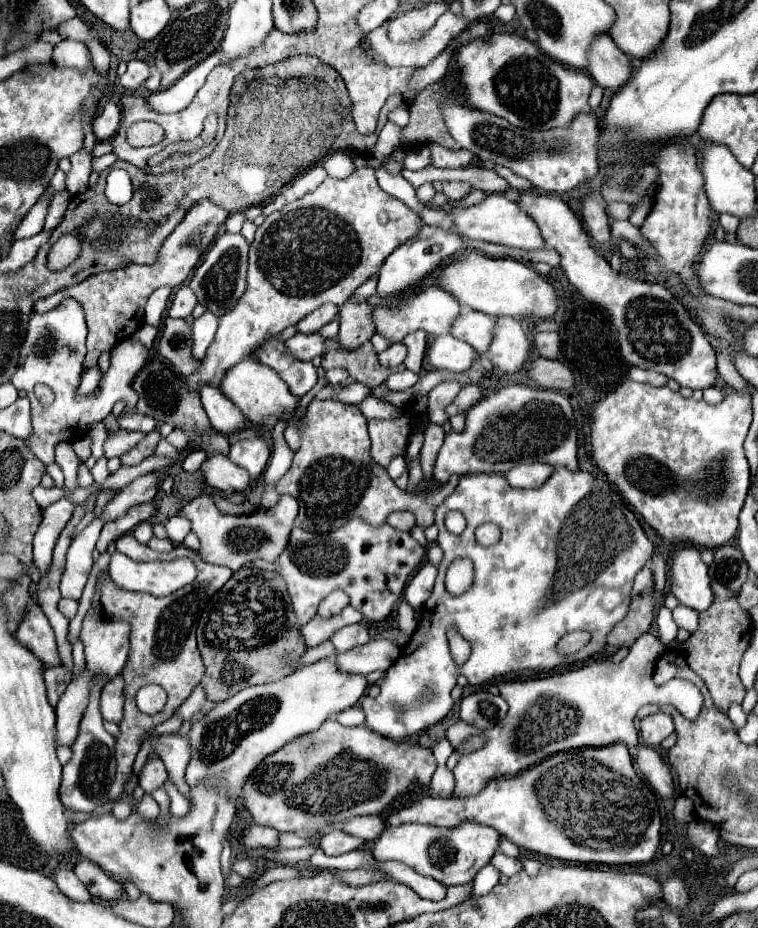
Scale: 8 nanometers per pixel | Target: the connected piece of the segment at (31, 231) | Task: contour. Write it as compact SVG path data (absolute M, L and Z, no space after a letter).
M43 196L43 198L37 200L37 204L29 210L29 214L27 214L27 216L23 218L23 222L19 224L19 228L17 228L17 232L15 232L15 240L35 236L35 234L39 234L39 232L43 230L49 204L51 204L49 196Z

